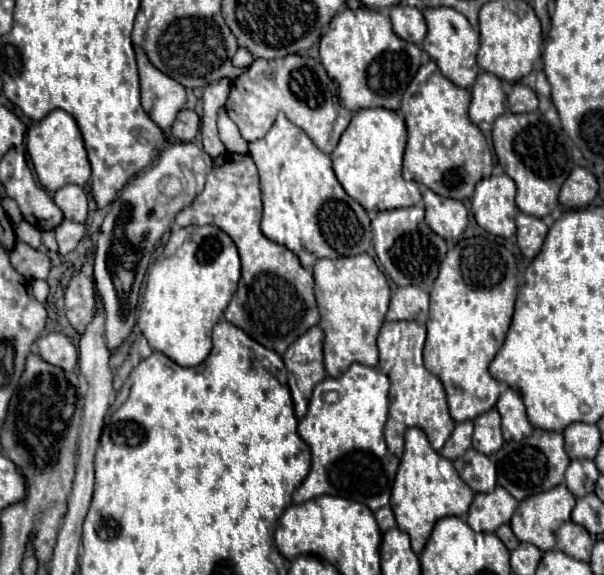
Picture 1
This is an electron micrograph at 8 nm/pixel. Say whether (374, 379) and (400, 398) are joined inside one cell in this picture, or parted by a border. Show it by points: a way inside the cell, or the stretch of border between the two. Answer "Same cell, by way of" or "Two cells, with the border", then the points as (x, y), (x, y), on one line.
Two cells, with the border (378, 367), (390, 380), (390, 406), (388, 420), (384, 429), (385, 442), (389, 452), (400, 459)

